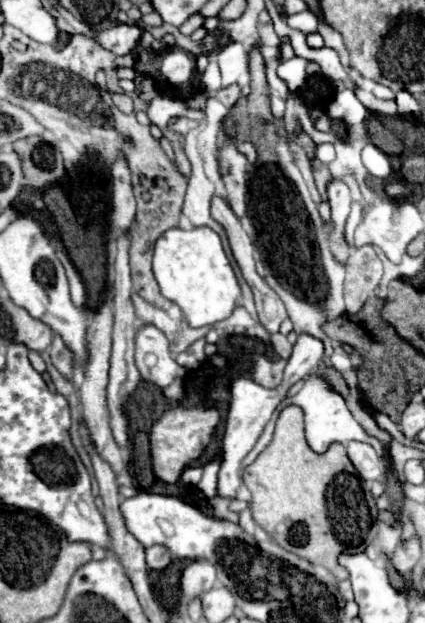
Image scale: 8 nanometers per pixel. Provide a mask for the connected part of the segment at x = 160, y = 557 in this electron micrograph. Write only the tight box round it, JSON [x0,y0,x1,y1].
[146,545,172,571]

